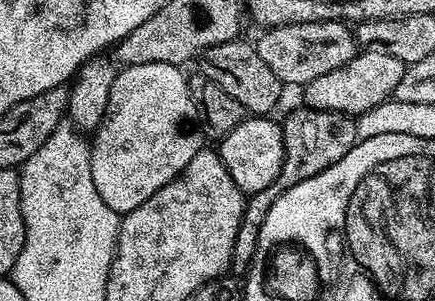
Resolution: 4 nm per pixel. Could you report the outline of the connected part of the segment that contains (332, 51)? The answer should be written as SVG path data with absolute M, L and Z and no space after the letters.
M340 20L296 22L265 29L261 35L256 40L260 58L264 58L268 70L272 70L272 74L276 74L276 78L286 86L304 86L312 82L312 78L321 78L322 75L347 64L360 51L351 25Z

